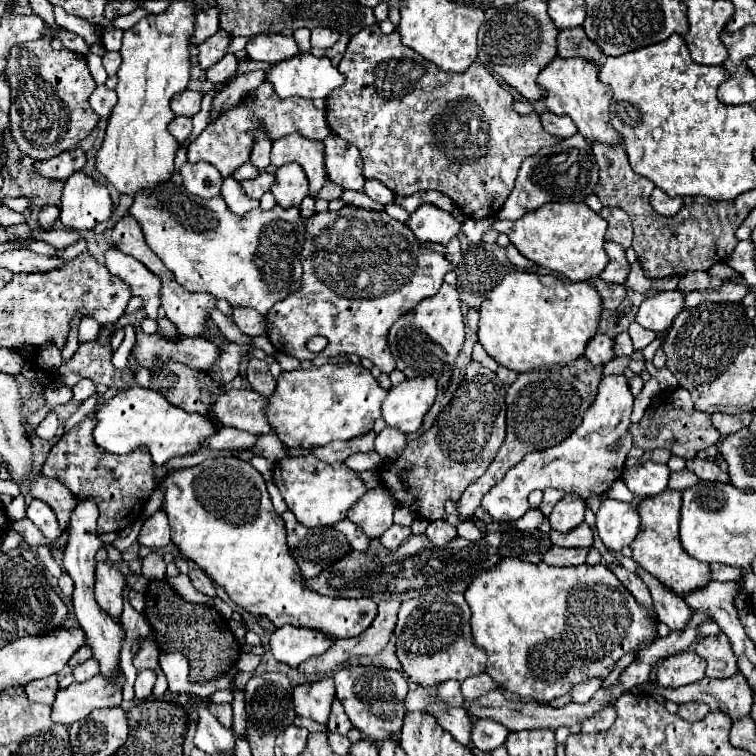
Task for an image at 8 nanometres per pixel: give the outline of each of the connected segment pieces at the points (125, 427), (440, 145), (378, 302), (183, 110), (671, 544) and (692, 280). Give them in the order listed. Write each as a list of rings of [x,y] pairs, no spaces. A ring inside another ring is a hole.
[[[138,384],[128,386],[128,390],[120,390],[114,398],[108,398],[98,404],[94,418],[96,426],[92,436],[96,446],[110,454],[130,454],[132,450],[146,448],[156,466],[164,464],[172,456],[182,456],[198,450],[202,440],[216,432],[216,426],[204,416],[188,414],[172,406],[158,392],[142,388]]]
[[[378,24],[368,26],[368,28],[360,30],[356,36],[352,36],[352,40],[350,40],[350,44],[346,48],[346,54],[342,56],[342,60],[338,64],[338,70],[346,76],[346,82],[326,98],[326,120],[328,120],[328,126],[330,126],[330,130],[336,136],[348,140],[350,144],[356,144],[356,148],[362,154],[362,160],[364,160],[364,176],[380,180],[382,184],[386,184],[398,196],[410,196],[410,194],[416,194],[418,190],[440,190],[446,196],[450,196],[456,202],[456,206],[470,218],[496,216],[500,212],[502,204],[506,202],[508,194],[514,188],[514,180],[516,180],[516,174],[518,174],[518,168],[520,168],[522,160],[532,156],[532,154],[536,154],[540,148],[550,146],[550,134],[544,132],[544,128],[540,124],[540,116],[536,112],[532,112],[532,114],[518,114],[514,110],[514,102],[516,100],[512,98],[512,94],[484,66],[474,62],[466,72],[460,72],[460,74],[448,74],[448,72],[436,70],[436,66],[432,62],[428,62],[426,58],[416,54],[412,48],[404,46],[400,42],[400,34],[398,32],[382,34]]]
[[[344,206],[338,212],[316,212],[306,220],[306,242],[300,252],[300,260],[304,268],[300,292],[290,294],[284,298],[284,302],[276,302],[276,306],[272,306],[272,310],[266,314],[266,334],[276,352],[294,356],[298,360],[308,360],[316,354],[306,350],[306,340],[320,334],[328,338],[328,346],[322,352],[324,356],[330,358],[352,352],[360,358],[372,360],[374,366],[390,374],[396,368],[386,344],[390,326],[420,300],[434,296],[440,290],[444,276],[454,270],[460,260],[460,242],[458,238],[448,244],[420,242],[406,224],[390,218],[384,210],[374,212],[356,206]]]
[[[184,90],[180,94],[176,94],[170,102],[172,112],[176,116],[194,116],[200,110],[200,102],[202,102],[202,94],[194,92],[194,90]]]
[[[666,490],[658,496],[644,498],[642,504],[638,506],[638,514],[642,520],[640,532],[638,532],[636,540],[630,544],[630,548],[634,552],[632,558],[644,570],[648,570],[652,576],[656,576],[664,586],[668,586],[678,596],[686,596],[694,590],[706,588],[712,582],[712,578],[710,578],[712,572],[710,572],[708,562],[704,564],[704,562],[688,556],[680,544],[680,538],[678,538],[680,504],[682,504],[682,492],[676,492],[676,490]]]
[[[688,272],[688,274],[680,276],[678,288],[684,290],[684,292],[690,292],[690,290],[718,288],[720,284],[724,284],[724,280],[720,280],[720,278],[708,278],[706,272]]]

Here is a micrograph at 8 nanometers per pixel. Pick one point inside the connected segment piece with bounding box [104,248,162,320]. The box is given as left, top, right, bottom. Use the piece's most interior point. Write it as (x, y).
(142, 282)

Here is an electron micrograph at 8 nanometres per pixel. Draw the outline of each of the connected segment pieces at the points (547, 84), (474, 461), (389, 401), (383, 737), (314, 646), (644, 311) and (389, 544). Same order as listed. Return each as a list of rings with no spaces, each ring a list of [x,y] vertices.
[[[556,56],[538,76],[538,84],[548,90],[546,106],[550,112],[560,116],[570,116],[578,126],[578,132],[588,142],[600,142],[606,146],[622,144],[620,134],[610,126],[610,86],[598,80],[598,66],[584,58],[560,58]]]
[[[470,362],[466,376],[450,404],[440,412],[438,420],[422,436],[408,442],[400,458],[390,468],[380,468],[382,482],[394,492],[394,498],[426,520],[440,520],[444,516],[444,502],[458,500],[460,494],[478,480],[506,436],[506,386],[488,368]]]
[[[412,378],[388,390],[382,402],[382,418],[388,426],[398,428],[406,436],[420,430],[426,412],[436,400],[434,378]]]
[[[354,666],[342,668],[334,674],[336,698],[342,702],[350,722],[366,738],[374,742],[396,740],[402,732],[402,722],[408,714],[404,698],[408,694],[408,678],[396,670],[384,670],[376,666]]]
[[[282,626],[274,630],[270,638],[272,656],[288,666],[298,666],[312,656],[320,656],[332,644],[334,640],[322,632],[296,626]]]
[[[660,292],[652,298],[646,298],[636,314],[636,322],[652,332],[668,330],[674,318],[682,312],[682,294],[674,292]]]
[[[392,524],[390,526],[390,530],[386,530],[386,534],[380,538],[380,542],[386,546],[386,548],[390,548],[390,550],[394,550],[394,548],[398,548],[408,536],[412,534],[412,530],[410,530],[410,526],[400,526],[400,524]]]

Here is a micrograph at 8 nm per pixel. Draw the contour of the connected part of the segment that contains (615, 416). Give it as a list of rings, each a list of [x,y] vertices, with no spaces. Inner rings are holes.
[[[618,374],[618,376],[604,376],[600,386],[598,386],[598,396],[596,400],[592,402],[592,406],[588,408],[588,412],[584,414],[584,422],[572,432],[570,438],[566,438],[564,442],[560,442],[558,446],[552,446],[552,448],[546,448],[546,450],[540,450],[540,452],[532,452],[528,454],[522,462],[518,462],[514,468],[510,468],[506,472],[506,476],[496,484],[492,486],[492,490],[488,490],[488,494],[482,498],[482,510],[492,518],[492,522],[502,522],[502,520],[518,520],[526,514],[528,510],[528,494],[532,490],[546,490],[546,488],[555,488],[558,490],[564,490],[568,494],[576,494],[580,498],[590,498],[594,494],[598,496],[604,496],[612,482],[618,480],[622,476],[622,470],[624,470],[624,460],[630,452],[630,448],[634,446],[632,442],[632,434],[628,432],[630,428],[630,414],[632,414],[632,406],[634,406],[634,396],[630,392],[630,386],[628,386],[628,378],[624,374]],[[620,442],[622,446],[612,452],[608,450],[610,444],[616,444]]]

